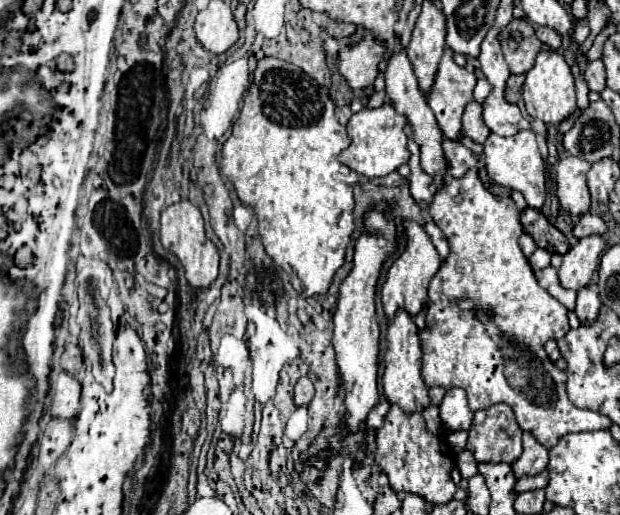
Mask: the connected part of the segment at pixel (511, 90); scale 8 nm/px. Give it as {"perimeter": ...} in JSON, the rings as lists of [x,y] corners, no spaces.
{"perimeter":[[[511,75],[507,79],[507,85],[505,85],[505,101],[507,103],[519,103],[521,101],[521,87],[523,87],[523,81],[525,77],[523,75]]]}

